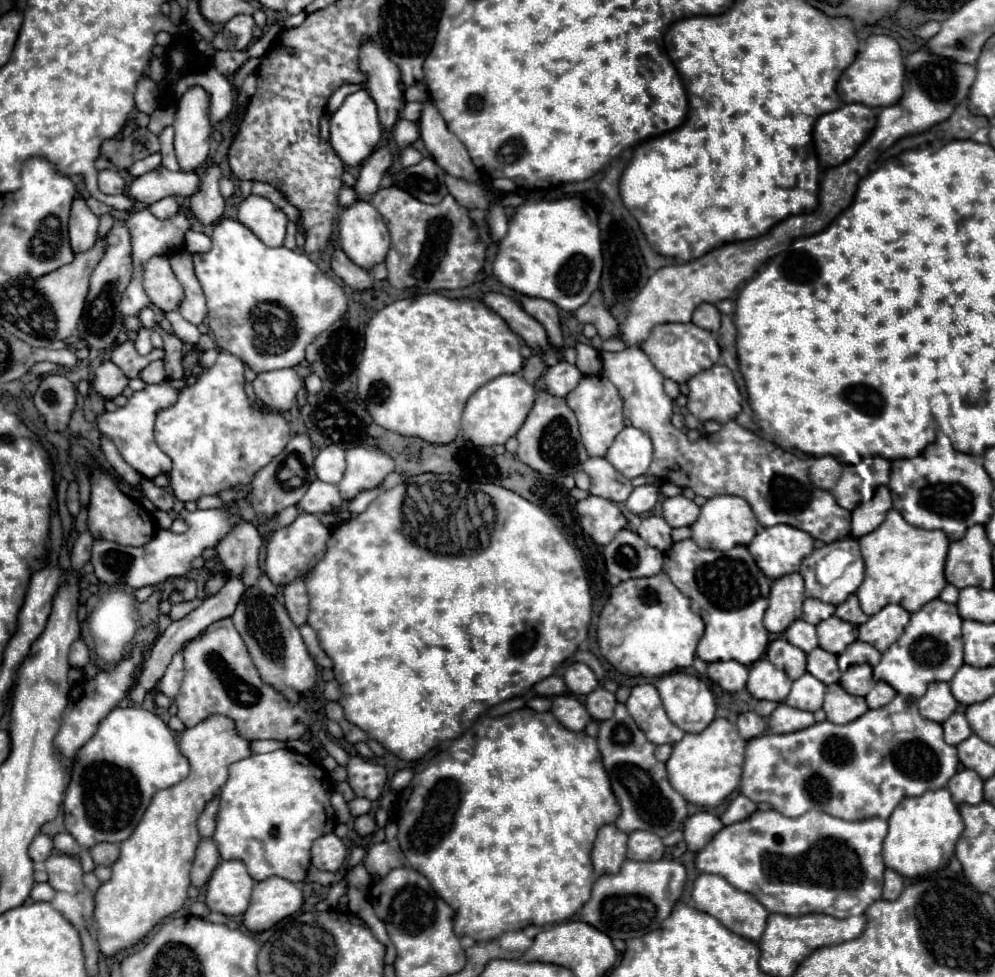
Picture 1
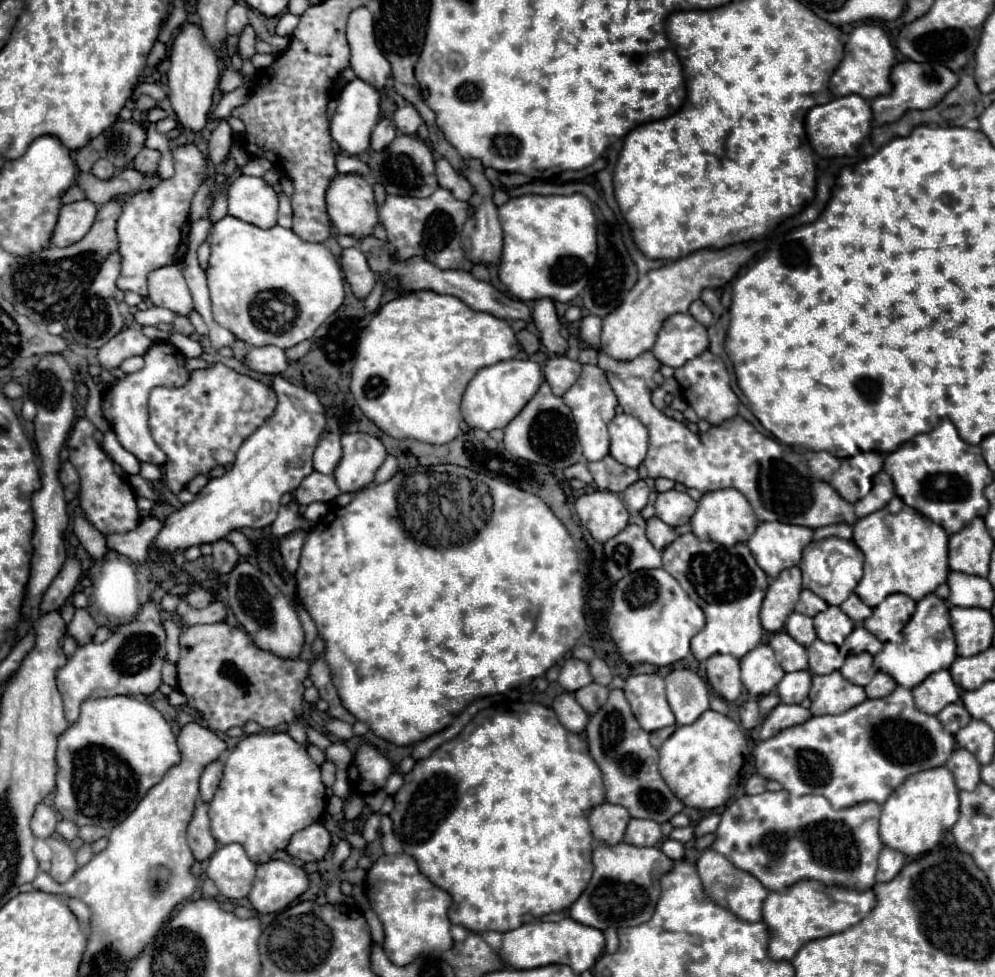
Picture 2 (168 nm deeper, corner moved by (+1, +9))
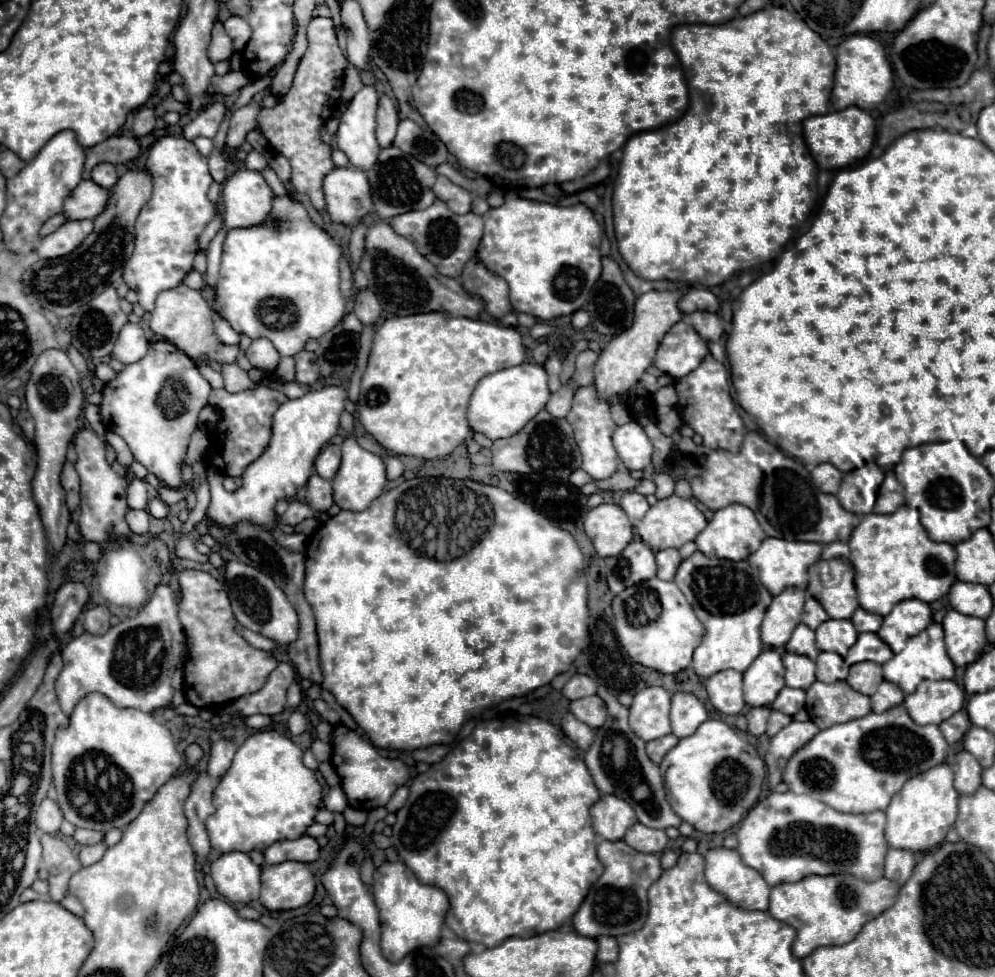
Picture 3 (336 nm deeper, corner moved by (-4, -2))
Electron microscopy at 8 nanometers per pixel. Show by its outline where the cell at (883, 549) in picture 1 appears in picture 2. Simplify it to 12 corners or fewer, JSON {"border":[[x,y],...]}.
{"border":[[893,497],[855,523],[855,593],[923,599],[947,581],[941,525]]}

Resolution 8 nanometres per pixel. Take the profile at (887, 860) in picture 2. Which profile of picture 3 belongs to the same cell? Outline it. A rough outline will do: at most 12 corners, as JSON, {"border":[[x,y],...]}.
{"border":[[890,848],[886,854],[888,880],[904,884],[916,854]]}

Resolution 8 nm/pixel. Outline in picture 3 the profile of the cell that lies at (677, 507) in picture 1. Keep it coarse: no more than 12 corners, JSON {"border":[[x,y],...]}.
{"border":[[676,494],[658,500],[636,522],[656,552],[682,548],[706,518]]}

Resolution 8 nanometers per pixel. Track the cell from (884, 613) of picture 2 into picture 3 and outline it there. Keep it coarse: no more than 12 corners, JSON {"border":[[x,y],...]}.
{"border":[[898,602],[878,636],[900,652],[932,622],[930,604]]}

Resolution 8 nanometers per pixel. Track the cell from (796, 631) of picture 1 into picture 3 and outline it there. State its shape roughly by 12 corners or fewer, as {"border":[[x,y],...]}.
{"border":[[798,624],[786,644],[786,652],[816,660],[814,632]]}

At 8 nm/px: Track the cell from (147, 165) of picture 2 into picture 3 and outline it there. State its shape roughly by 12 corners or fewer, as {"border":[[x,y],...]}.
{"border":[[160,138],[124,282],[152,312],[216,216],[208,158]]}

